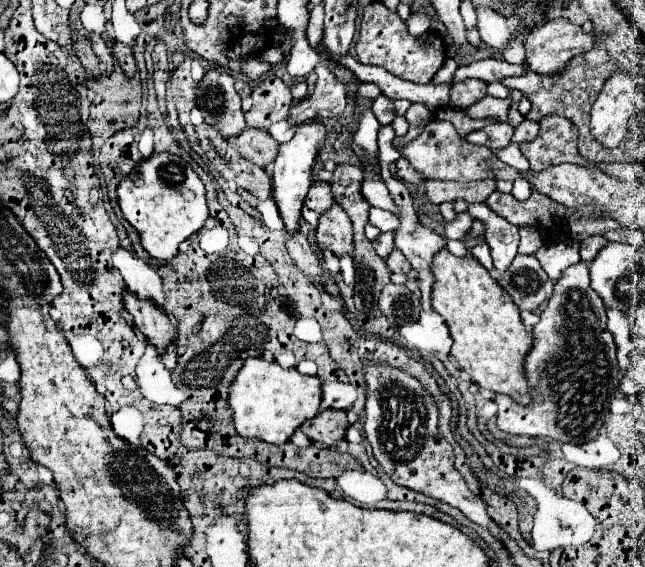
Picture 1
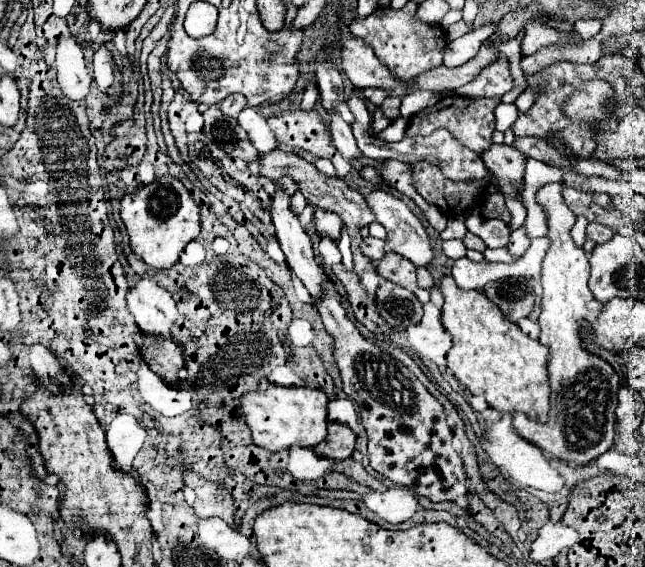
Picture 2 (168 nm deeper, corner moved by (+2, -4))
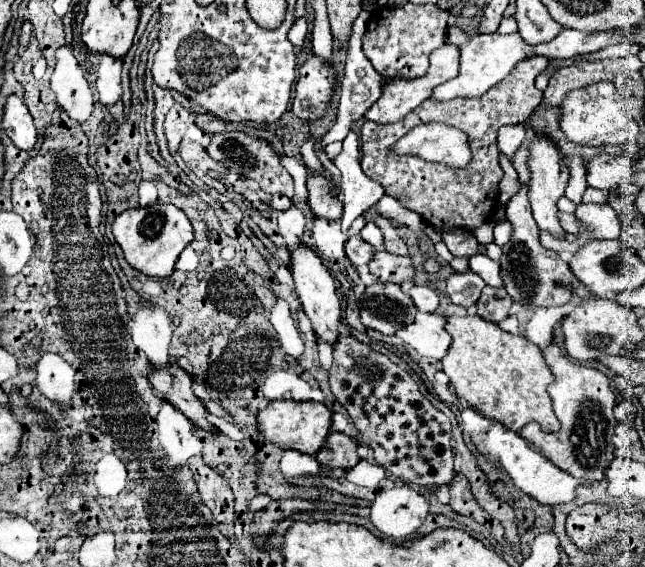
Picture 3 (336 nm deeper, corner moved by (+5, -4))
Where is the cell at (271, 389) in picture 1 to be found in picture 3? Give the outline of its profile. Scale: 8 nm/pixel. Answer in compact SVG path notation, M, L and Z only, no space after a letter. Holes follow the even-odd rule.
M272 401L258 413L258 429L268 443L280 445L282 449L294 449L304 455L316 455L322 449L332 425L332 411L324 403L296 403L296 401Z

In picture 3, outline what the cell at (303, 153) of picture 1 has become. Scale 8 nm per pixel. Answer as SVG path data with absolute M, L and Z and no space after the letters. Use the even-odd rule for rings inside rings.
M300 245L298 249L292 251L292 261L290 261L290 271L292 271L292 277L294 277L294 283L296 283L296 293L300 297L300 303L302 303L302 309L304 313L308 315L308 319L312 321L312 329L314 333L334 345L338 341L338 329L340 329L340 301L338 301L338 295L336 295L336 283L332 279L332 275L328 273L328 269L322 265L322 261L318 259L318 255L314 255L308 247Z

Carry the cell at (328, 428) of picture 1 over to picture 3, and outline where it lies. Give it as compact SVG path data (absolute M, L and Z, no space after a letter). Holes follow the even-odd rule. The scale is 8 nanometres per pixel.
M330 433L326 439L326 445L316 455L316 461L320 465L326 465L330 469L352 469L360 457L356 453L356 441L344 433Z

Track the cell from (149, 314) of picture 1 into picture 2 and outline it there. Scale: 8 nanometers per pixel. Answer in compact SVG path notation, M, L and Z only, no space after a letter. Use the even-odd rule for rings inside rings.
M143 335L143 345L141 353L145 363L167 383L177 383L177 371L183 367L183 353L181 347L175 341L163 339L163 337L153 337L153 335Z

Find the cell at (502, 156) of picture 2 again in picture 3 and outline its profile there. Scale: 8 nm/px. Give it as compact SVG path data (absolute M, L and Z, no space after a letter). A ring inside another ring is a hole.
M520 185L520 193L506 205L506 219L512 223L512 237L502 247L500 275L504 279L504 289L516 303L528 303L538 307L558 307L570 303L574 295L588 297L590 291L574 277L568 263L556 251L548 251L540 245L538 225L532 217L530 203L526 199L526 185Z

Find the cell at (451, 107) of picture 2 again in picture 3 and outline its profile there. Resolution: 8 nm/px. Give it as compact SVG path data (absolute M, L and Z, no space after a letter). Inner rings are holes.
M532 57L518 63L506 81L498 81L494 89L488 89L482 97L456 97L454 101L430 101L426 99L414 111L410 111L402 121L394 125L378 125L364 123L360 129L360 147L362 147L362 171L378 181L386 195L402 201L402 205L414 213L418 213L426 223L440 231L450 229L468 229L474 231L478 225L492 219L492 213L498 209L498 183L502 179L502 167L498 163L498 147L496 135L502 125L524 123L530 113L540 105L542 97L538 97L538 89L534 87L534 79L548 65L546 57ZM440 121L452 127L458 127L468 135L468 145L472 151L470 165L462 169L446 167L442 163L428 163L420 157L398 155L392 151L392 145L404 137L410 129L422 123Z

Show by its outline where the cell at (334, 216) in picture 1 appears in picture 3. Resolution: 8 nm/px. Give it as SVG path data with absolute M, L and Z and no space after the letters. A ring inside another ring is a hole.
M308 171L308 205L316 217L324 217L328 221L336 221L342 217L342 203L336 197L336 185L332 183L332 177L328 171Z

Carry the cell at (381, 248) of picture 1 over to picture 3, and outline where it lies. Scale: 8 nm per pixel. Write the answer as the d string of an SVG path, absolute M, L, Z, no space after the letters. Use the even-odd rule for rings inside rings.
M354 235L346 241L346 257L354 267L366 265L372 259L372 255L374 255L372 245L368 245L360 235Z

